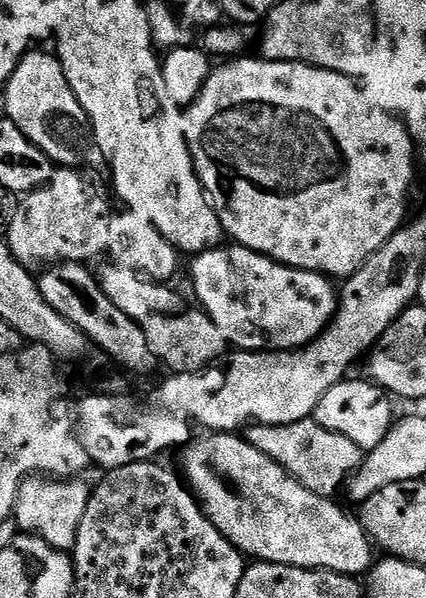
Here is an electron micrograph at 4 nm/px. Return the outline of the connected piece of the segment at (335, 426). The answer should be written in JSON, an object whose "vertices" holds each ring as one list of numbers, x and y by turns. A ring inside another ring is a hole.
{"vertices":[[348,377,343,382,333,385,325,397,317,405,313,416,316,423,320,423,325,429,333,433,341,433,341,437,349,437,353,445,357,445,365,453,377,449,381,441,385,441,387,430,396,422,396,404,392,396,384,391,378,383,368,381,366,378,355,379],[392,403,392,404,391,404]]}

